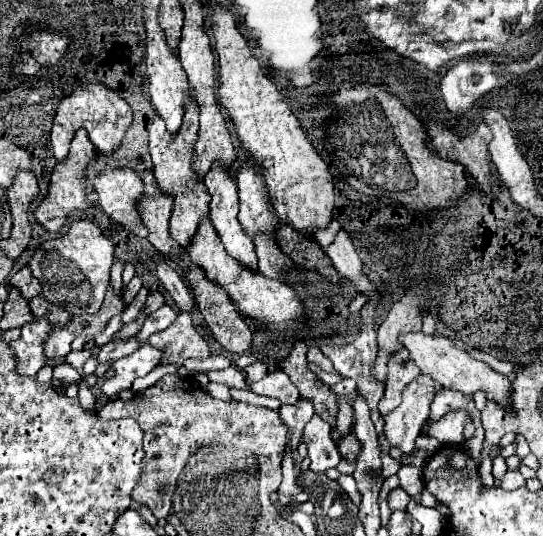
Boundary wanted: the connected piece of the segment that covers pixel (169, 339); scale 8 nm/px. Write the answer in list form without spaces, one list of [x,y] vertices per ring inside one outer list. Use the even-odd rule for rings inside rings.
[[[178,315],[178,319],[164,331],[152,333],[148,339],[150,345],[164,351],[162,365],[174,363],[182,365],[184,359],[206,359],[210,357],[208,343],[198,335],[198,331],[192,325],[190,315]],[[168,353],[180,353],[180,355],[168,355]]]

